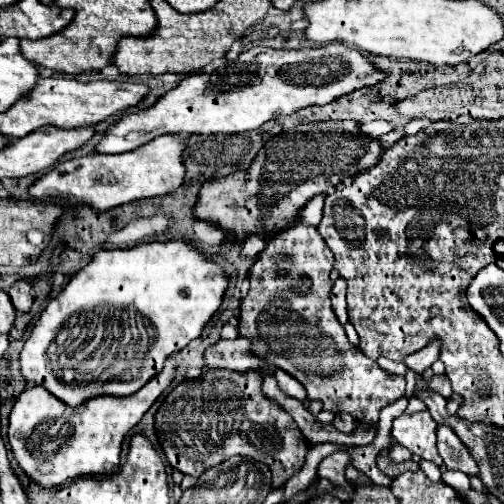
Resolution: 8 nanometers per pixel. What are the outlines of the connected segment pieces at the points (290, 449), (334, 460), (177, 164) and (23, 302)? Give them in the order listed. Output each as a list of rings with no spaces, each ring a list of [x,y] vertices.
[[[209,369],[201,379],[183,381],[177,389],[173,389],[171,395],[165,399],[161,411],[157,411],[157,437],[173,469],[197,479],[209,467],[219,465],[233,455],[241,455],[241,457],[251,457],[255,461],[261,461],[271,469],[273,489],[285,487],[287,479],[299,473],[299,469],[303,467],[305,455],[309,451],[309,441],[303,437],[299,427],[295,433],[293,417],[283,407],[279,407],[273,399],[269,399],[263,393],[261,385],[263,385],[263,377],[259,371],[237,373],[237,371]]]
[[[336,451],[321,461],[317,468],[317,475],[329,479],[348,495],[353,495],[355,491],[349,491],[349,483],[345,477],[345,467],[350,463],[351,459],[347,451]]]
[[[163,135],[123,155],[95,153],[89,157],[81,157],[81,159],[61,161],[47,175],[35,181],[29,193],[37,199],[43,199],[47,195],[69,195],[69,201],[73,205],[87,205],[97,211],[107,211],[107,209],[113,209],[117,205],[131,203],[137,199],[169,195],[183,185],[185,147],[187,143],[183,137]]]
[[[17,281],[13,283],[9,289],[7,289],[7,295],[13,303],[13,307],[19,311],[19,313],[29,313],[31,311],[31,305],[33,305],[33,289],[27,281]]]

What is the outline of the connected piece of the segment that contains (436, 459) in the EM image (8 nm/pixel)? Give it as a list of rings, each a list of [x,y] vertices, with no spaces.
[[[429,411],[413,413],[413,415],[401,415],[393,421],[393,437],[399,445],[407,447],[413,455],[419,455],[421,459],[433,461],[435,465],[441,465],[441,457],[435,449],[437,441],[437,423],[429,415]]]

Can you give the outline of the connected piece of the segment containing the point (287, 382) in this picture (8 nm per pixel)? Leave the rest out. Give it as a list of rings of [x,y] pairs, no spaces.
[[[277,369],[277,371],[275,371],[275,379],[277,379],[279,387],[281,387],[285,393],[289,393],[291,397],[297,397],[299,401],[307,401],[307,391],[303,389],[303,385],[299,385],[299,381],[295,381],[295,377],[291,377],[289,373]]]

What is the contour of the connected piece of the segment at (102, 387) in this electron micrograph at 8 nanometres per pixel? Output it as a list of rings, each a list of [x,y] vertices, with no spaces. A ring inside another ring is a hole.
[[[167,239],[129,249],[101,249],[65,289],[47,303],[21,351],[21,373],[31,385],[43,385],[55,397],[75,407],[95,395],[131,395],[161,373],[165,359],[201,335],[219,311],[229,275],[195,247]]]

